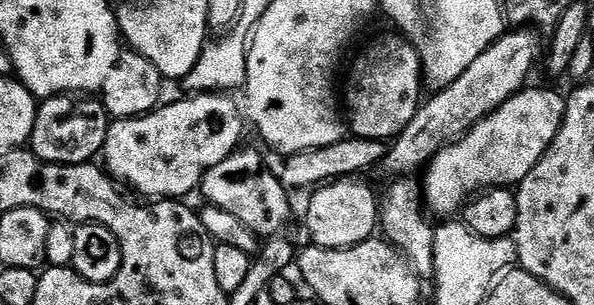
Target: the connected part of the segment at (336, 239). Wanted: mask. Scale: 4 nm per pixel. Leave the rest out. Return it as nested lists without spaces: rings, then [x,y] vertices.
[[[350,177],[322,185],[312,192],[305,211],[305,227],[314,244],[338,251],[374,238],[379,227],[379,199],[365,183]]]

